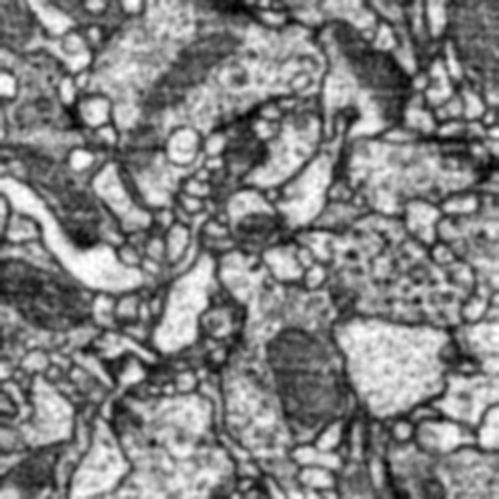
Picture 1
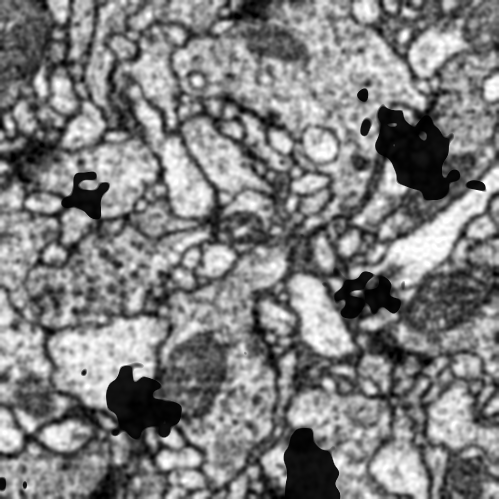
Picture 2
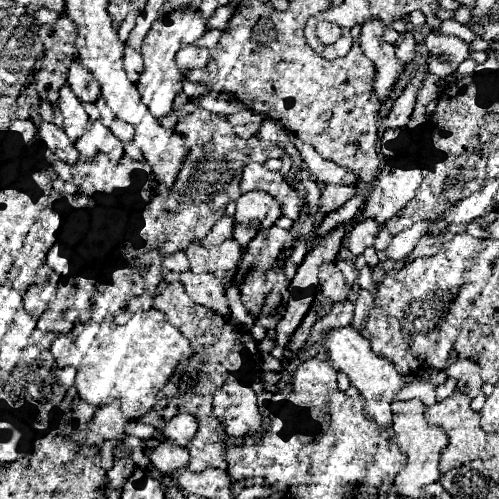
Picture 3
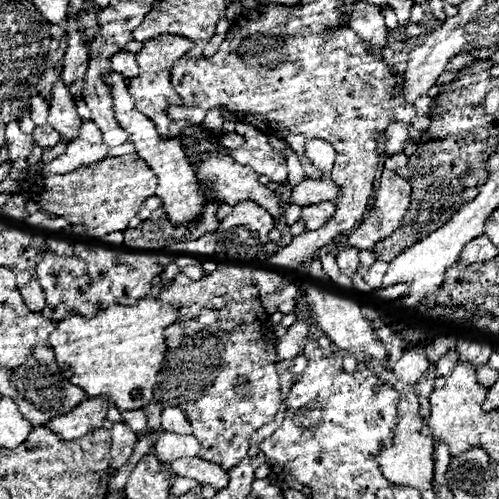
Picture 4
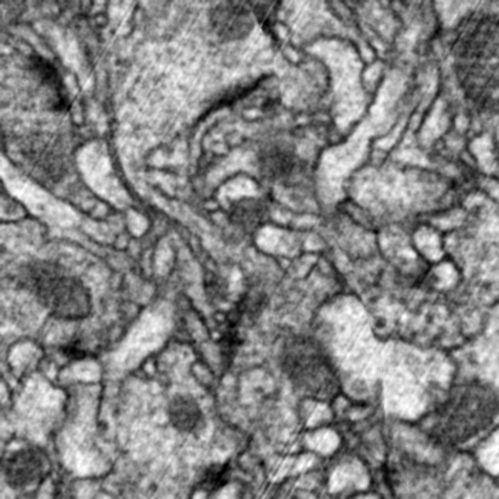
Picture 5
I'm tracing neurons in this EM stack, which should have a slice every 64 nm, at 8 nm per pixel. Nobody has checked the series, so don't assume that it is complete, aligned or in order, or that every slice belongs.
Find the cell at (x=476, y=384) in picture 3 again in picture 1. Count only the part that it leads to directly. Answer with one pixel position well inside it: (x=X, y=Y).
(x=37, y=361)

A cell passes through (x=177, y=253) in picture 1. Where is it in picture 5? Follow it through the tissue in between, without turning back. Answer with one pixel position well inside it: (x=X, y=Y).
(x=163, y=259)

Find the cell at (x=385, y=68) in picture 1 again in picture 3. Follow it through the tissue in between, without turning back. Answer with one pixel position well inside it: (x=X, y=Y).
(x=161, y=82)

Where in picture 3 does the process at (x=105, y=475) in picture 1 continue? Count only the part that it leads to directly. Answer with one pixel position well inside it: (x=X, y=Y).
(x=422, y=443)

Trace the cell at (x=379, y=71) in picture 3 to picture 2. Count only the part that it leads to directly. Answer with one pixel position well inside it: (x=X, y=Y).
(x=367, y=7)

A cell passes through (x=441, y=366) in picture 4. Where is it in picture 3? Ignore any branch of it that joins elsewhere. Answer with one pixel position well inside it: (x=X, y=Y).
(x=449, y=386)

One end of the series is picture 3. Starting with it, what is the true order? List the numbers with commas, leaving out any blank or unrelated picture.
3, 5, 4, 2, 1

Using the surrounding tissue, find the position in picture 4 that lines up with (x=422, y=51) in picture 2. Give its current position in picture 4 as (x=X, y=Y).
(x=420, y=59)

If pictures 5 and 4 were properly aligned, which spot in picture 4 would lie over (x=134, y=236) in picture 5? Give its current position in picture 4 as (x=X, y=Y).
(x=352, y=276)

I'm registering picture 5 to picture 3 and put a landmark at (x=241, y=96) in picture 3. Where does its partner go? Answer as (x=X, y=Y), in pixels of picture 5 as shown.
(x=251, y=79)

